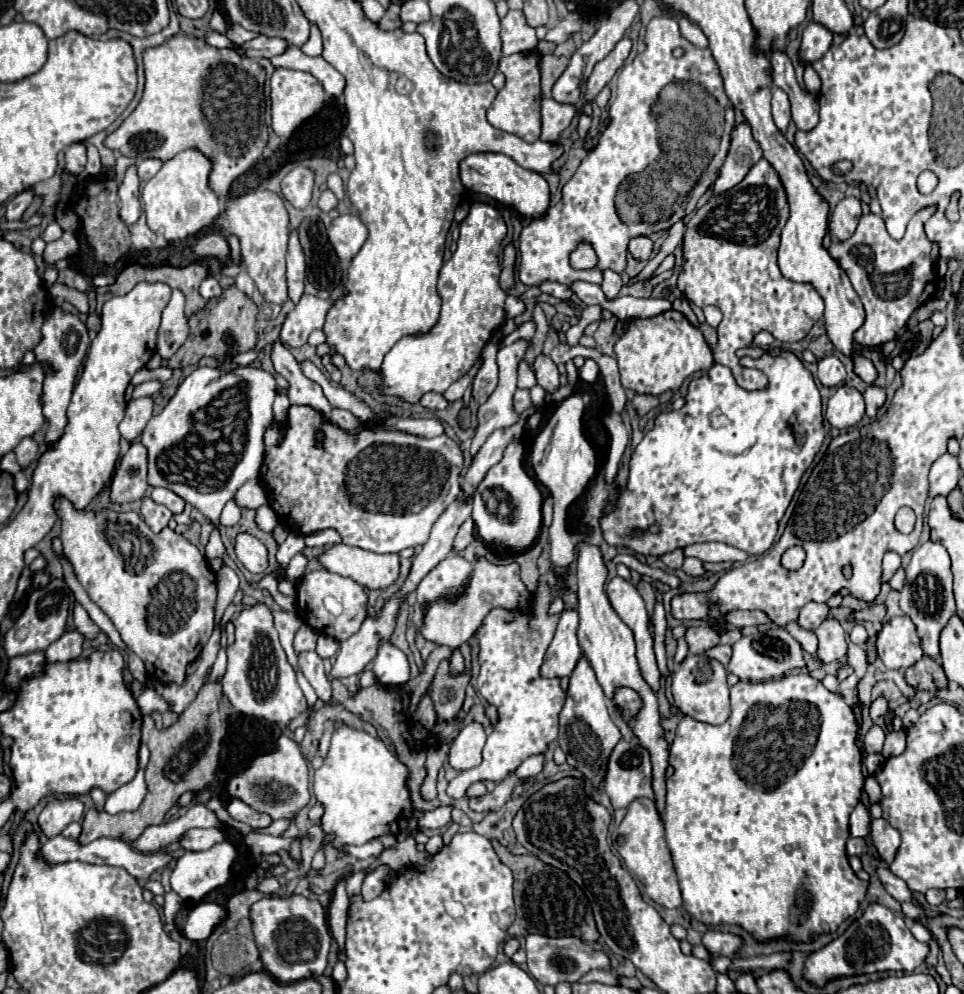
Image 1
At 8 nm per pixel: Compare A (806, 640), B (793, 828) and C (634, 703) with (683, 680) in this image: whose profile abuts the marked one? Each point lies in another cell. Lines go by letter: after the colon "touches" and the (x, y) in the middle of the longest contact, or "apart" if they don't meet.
A: apart
B: touches (712, 723)
C: apart

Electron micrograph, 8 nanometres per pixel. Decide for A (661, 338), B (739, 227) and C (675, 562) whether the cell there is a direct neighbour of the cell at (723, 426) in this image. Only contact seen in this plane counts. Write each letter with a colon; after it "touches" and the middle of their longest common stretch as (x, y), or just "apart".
A: touches (703, 370)
B: touches (754, 390)
C: touches (671, 551)

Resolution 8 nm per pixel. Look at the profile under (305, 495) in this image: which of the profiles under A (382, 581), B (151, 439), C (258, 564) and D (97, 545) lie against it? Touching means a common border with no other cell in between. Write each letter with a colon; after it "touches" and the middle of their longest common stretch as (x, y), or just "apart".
A: touches (368, 549)
B: touches (264, 448)
C: apart
D: apart

